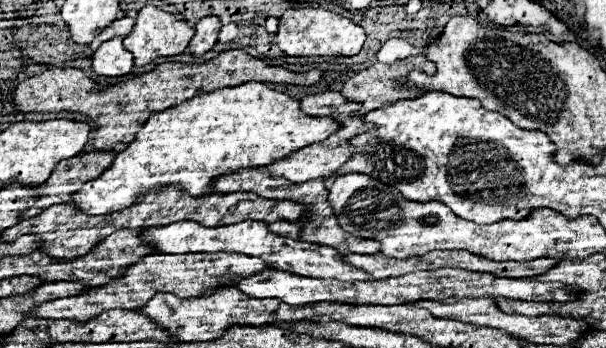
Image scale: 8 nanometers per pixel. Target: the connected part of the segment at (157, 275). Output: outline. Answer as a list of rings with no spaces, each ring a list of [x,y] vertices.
[[[152,252],[142,256],[136,264],[128,266],[120,278],[114,278],[112,282],[104,286],[94,286],[84,290],[82,294],[70,296],[70,298],[58,298],[56,302],[42,302],[42,306],[34,306],[28,316],[32,318],[50,318],[50,320],[90,320],[98,316],[104,310],[122,308],[122,310],[138,310],[142,308],[156,292],[172,292],[180,298],[200,296],[204,292],[210,292],[220,284],[222,276],[250,276],[260,270],[268,268],[260,258],[252,258],[246,254],[228,254],[228,252],[216,252],[216,254],[160,254]]]

